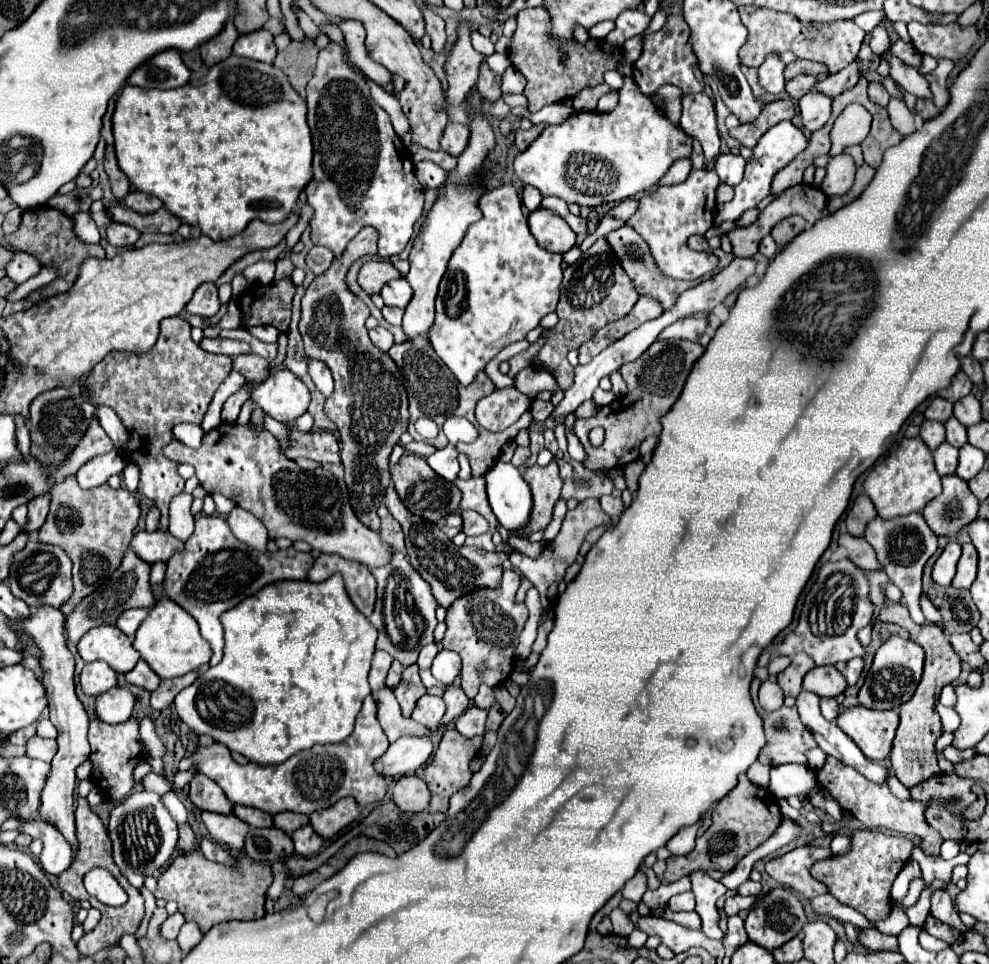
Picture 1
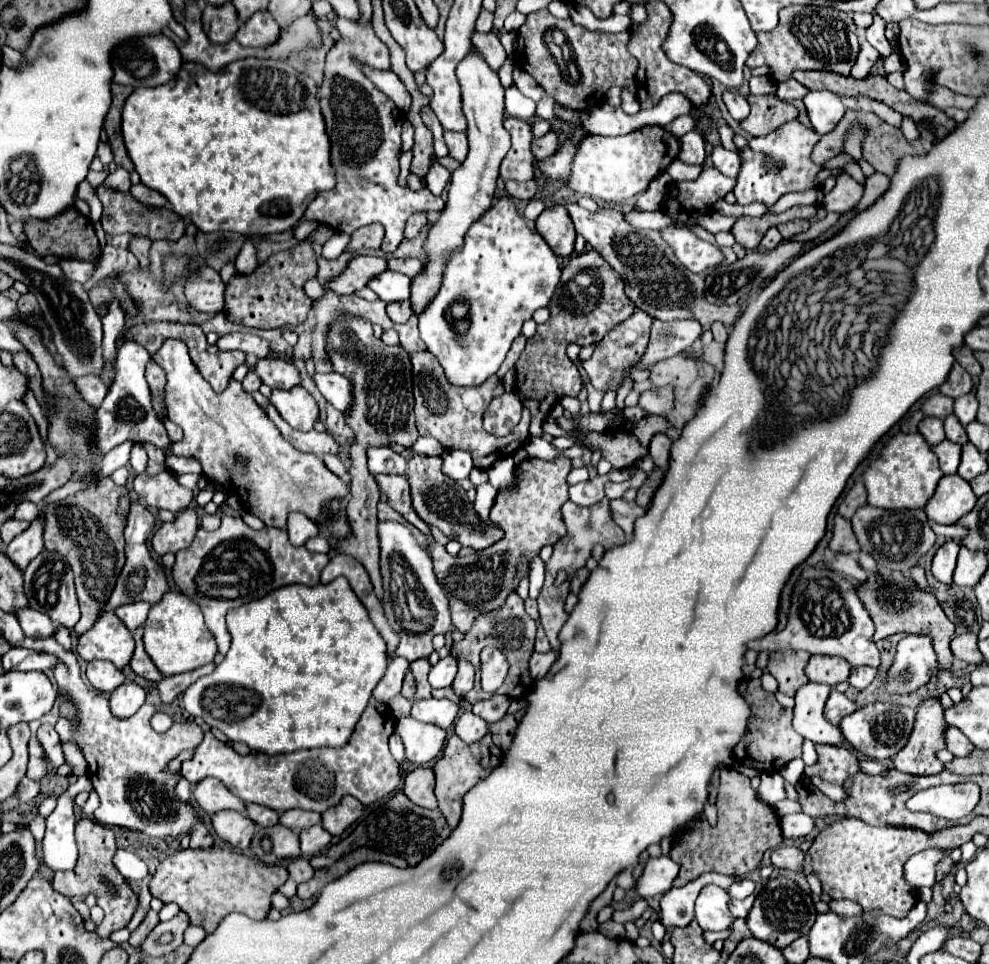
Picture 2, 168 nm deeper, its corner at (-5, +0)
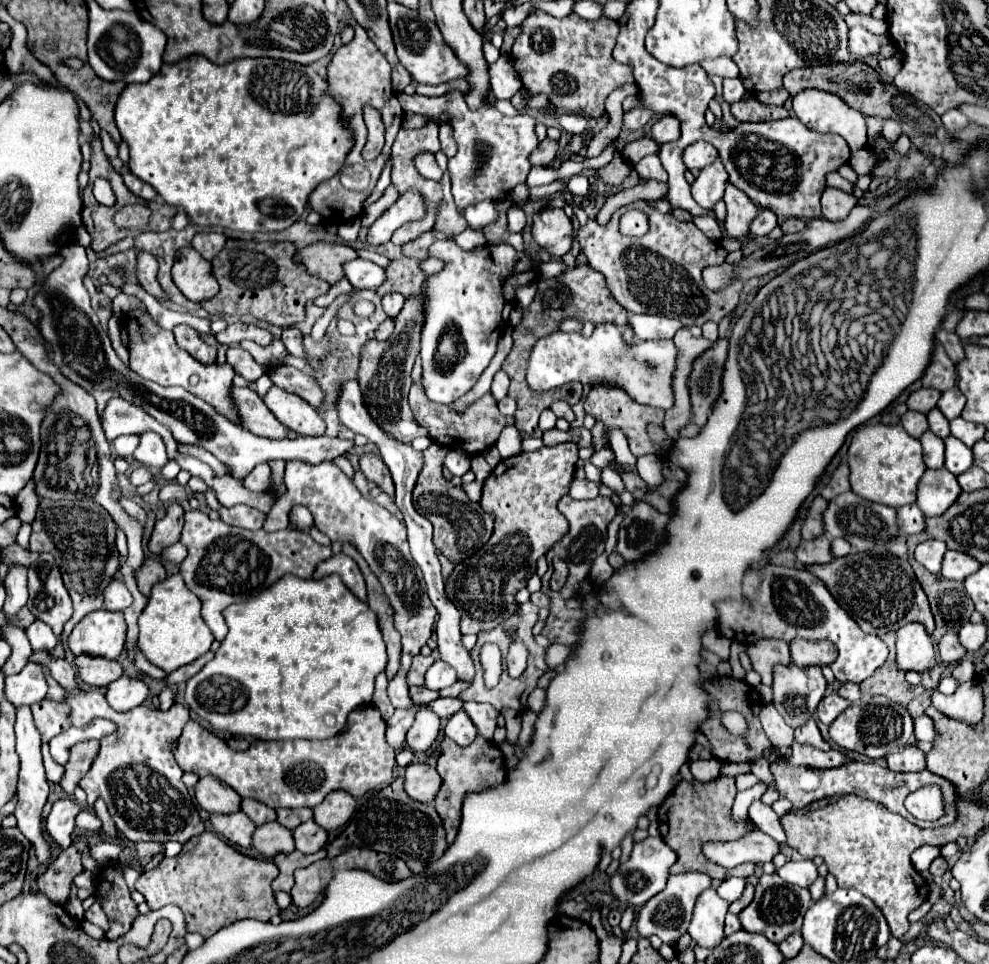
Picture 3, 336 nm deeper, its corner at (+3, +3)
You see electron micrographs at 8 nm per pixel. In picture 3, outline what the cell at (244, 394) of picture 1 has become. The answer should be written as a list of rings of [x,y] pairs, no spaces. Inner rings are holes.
[[[228,347],[226,351],[228,363],[232,365],[232,369],[236,371],[236,375],[242,375],[246,381],[256,381],[260,375],[266,373],[266,365],[258,365],[252,355],[248,351],[244,351],[242,347]]]

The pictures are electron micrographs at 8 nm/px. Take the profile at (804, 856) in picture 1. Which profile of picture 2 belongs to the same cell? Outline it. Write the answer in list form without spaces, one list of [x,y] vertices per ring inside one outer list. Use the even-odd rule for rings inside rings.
[[[778,846],[772,850],[772,866],[786,870],[800,870],[804,852],[796,846]]]

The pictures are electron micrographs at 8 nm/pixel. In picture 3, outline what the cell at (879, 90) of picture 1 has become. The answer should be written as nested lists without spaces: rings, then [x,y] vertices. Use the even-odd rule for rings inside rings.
[[[894,119],[882,121],[882,135],[884,135],[888,141],[896,141],[900,133],[902,133],[902,129],[900,129],[900,123],[898,123],[898,121],[894,121]]]

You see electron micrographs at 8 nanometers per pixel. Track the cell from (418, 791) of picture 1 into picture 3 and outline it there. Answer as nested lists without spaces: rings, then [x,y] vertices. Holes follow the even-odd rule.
[[[410,763],[406,767],[404,789],[412,799],[420,803],[432,803],[440,789],[440,783],[442,779],[438,771],[426,763]]]

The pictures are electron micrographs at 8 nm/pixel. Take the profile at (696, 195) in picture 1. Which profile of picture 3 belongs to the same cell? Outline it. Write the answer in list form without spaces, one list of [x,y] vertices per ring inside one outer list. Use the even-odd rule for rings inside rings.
[[[716,161],[700,171],[692,183],[692,197],[706,209],[712,209],[718,199],[724,197],[724,185],[728,183],[728,173],[722,161]]]

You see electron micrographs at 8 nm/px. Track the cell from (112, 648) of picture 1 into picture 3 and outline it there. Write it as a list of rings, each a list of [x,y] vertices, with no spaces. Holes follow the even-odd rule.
[[[96,611],[88,613],[70,633],[68,647],[74,655],[98,655],[118,659],[126,643],[126,623],[120,613]]]

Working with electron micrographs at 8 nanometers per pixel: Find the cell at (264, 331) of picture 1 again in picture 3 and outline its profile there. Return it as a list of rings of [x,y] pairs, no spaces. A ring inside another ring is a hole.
[[[288,327],[282,331],[282,343],[286,345],[288,353],[294,357],[304,357],[302,349],[302,333],[296,327]]]

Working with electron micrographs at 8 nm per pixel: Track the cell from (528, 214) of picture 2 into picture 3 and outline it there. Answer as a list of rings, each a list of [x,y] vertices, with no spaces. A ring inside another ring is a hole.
[[[512,207],[508,211],[508,229],[510,231],[522,231],[526,225],[526,213],[518,207]]]

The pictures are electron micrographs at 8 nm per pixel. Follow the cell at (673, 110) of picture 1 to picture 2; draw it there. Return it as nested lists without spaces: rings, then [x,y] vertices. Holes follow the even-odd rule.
[[[680,116],[676,120],[672,120],[668,126],[664,126],[666,132],[670,132],[676,138],[682,138],[686,132],[690,132],[694,128],[694,120],[690,116]]]

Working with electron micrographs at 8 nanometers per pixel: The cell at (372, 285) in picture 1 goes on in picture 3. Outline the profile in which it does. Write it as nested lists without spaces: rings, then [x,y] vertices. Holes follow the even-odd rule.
[[[314,243],[296,255],[308,267],[308,273],[334,285],[344,277],[344,263],[358,259],[358,253],[346,243]]]

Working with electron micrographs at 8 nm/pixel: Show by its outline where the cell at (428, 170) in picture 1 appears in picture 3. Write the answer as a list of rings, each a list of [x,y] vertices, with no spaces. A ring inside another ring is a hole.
[[[482,201],[482,203],[466,207],[462,211],[462,215],[468,221],[468,226],[482,231],[486,223],[490,223],[490,221],[494,221],[494,217],[498,217],[498,211],[494,209],[492,201]]]

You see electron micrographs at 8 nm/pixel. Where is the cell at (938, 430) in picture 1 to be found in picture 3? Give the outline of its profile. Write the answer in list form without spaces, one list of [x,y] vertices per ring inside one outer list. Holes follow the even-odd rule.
[[[908,411],[904,417],[902,417],[902,425],[906,429],[908,435],[912,437],[920,437],[922,433],[928,431],[928,419],[924,413],[918,413],[918,411]]]

